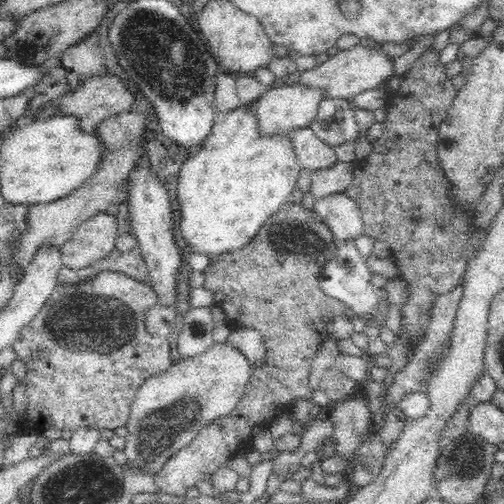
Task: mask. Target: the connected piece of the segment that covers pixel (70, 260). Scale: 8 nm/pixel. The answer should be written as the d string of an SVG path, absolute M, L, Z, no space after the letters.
M106 212L96 214L80 223L68 240L61 244L61 255L64 265L72 270L81 269L104 258L112 252L115 247L117 235L117 219Z

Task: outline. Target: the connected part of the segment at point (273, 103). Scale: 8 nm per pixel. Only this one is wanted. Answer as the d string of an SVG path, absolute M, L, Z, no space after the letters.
M294 78L293 81L284 84L284 86L272 85L267 87L253 108L262 131L270 131L270 133L274 131L293 132L312 124L318 110L320 110L320 102L324 99L326 99L326 89L324 87L313 87Z

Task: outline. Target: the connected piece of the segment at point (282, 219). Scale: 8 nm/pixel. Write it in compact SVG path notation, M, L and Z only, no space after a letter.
M285 203L280 211L273 214L260 228L259 233L246 246L216 253L211 256L209 266L204 270L204 287L214 292L215 305L220 306L228 319L235 320L239 326L256 328L267 344L268 364L264 368L252 366L252 380L244 397L228 417L218 418L198 431L198 434L180 450L177 450L153 475L156 492L180 498L186 489L203 478L210 479L212 473L224 465L230 455L243 451L251 442L251 430L266 424L273 410L286 409L296 398L311 398L310 370L312 359L320 342L329 337L326 331L326 315L330 312L343 314L345 306L338 300L327 296L316 283L318 266L334 250L330 229L313 213L302 205Z

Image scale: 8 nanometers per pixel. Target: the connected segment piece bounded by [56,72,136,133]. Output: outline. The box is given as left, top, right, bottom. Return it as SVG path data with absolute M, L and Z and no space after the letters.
M108 72L108 74L91 77L78 90L75 90L72 94L66 94L60 99L56 99L56 101L60 103L60 114L78 117L82 125L82 130L90 133L95 132L97 126L112 115L132 109L136 103L136 96L126 86L126 82L122 80L120 74L117 74L117 72Z

